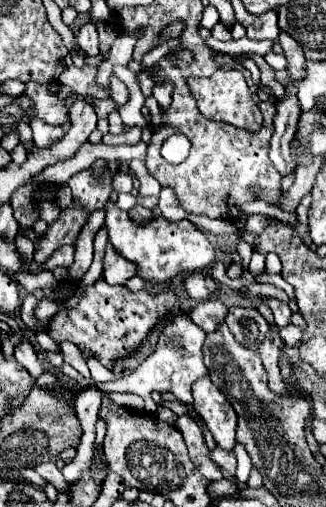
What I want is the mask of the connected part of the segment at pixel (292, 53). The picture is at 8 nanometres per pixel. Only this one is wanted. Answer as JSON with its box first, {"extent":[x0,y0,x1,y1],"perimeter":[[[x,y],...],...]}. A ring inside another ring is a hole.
{"extent":[279,32,305,78],"perimeter":[[[281,32],[279,36],[279,44],[283,46],[283,52],[287,56],[287,70],[291,74],[291,78],[301,78],[303,76],[303,68],[305,68],[305,56],[303,50],[299,48],[299,44],[287,36],[287,32]]]}

